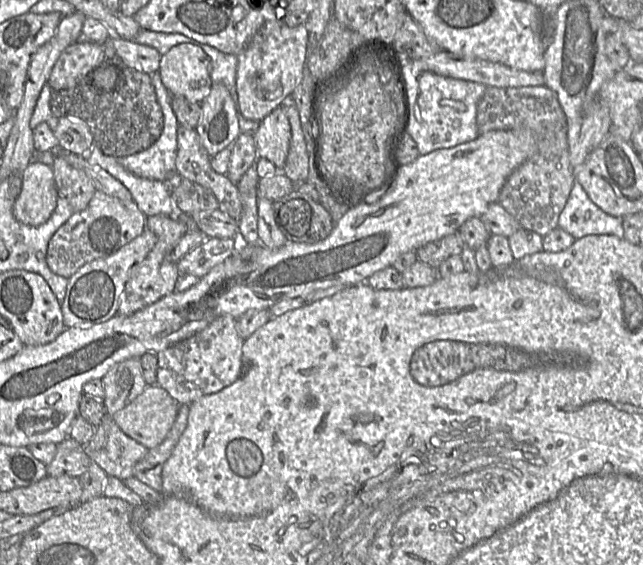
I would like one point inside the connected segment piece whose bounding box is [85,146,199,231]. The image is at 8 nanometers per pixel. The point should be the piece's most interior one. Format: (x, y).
(153, 197)

